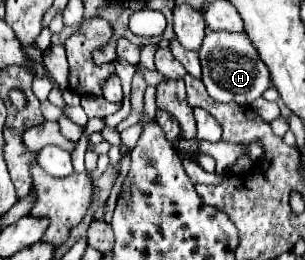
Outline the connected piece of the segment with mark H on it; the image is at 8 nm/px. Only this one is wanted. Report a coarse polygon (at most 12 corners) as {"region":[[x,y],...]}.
{"region":[[207,30],[201,80],[221,104],[249,106],[271,86],[243,32]]}

